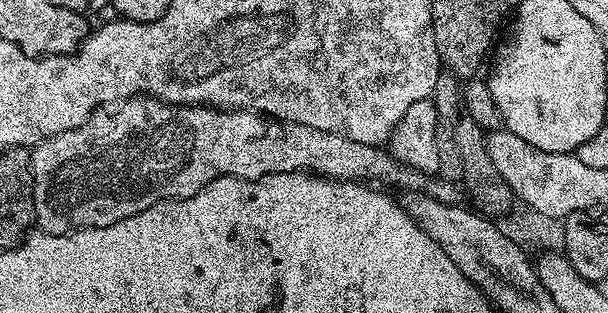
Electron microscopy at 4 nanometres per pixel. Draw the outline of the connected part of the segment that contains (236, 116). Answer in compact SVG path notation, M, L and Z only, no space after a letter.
M127 99L121 104L117 106L118 109L115 113L110 113L105 117L105 112L98 111L95 112L93 117L89 117L88 120L85 121L80 127L76 127L72 131L64 131L60 135L56 135L55 137L49 137L46 141L41 141L38 145L33 146L31 155L30 155L30 170L32 171L32 179L34 180L34 220L36 222L37 228L44 233L51 233L52 235L64 235L65 233L75 233L78 229L108 229L113 227L116 223L120 223L121 221L128 221L132 215L136 215L137 213L145 213L148 207L152 207L158 201L173 201L179 197L191 197L192 195L196 195L202 189L209 189L211 183L213 181L221 181L223 179L241 179L243 181L254 181L257 177L267 177L268 175L272 175L273 173L306 173L309 175L313 175L316 178L321 179L329 179L332 181L337 181L339 183L377 183L379 186L382 185L399 185L402 188L402 191L406 193L421 193L425 194L425 196L431 197L432 199L439 201L440 203L444 203L445 205L457 205L459 204L460 198L458 198L458 189L459 186L455 184L453 181L444 181L441 179L431 179L427 174L421 173L419 170L410 169L406 165L402 165L397 159L393 156L393 154L387 151L385 148L369 145L368 143L360 143L359 141L353 141L352 139L348 139L347 137L341 137L340 135L336 135L335 133L329 133L328 131L320 131L316 127L308 127L306 125L295 125L293 123L287 124L285 126L286 129L286 138L283 139L280 134L273 133L270 129L259 129L261 118L252 111L227 111L225 109L211 109L205 105L168 105L165 101L155 101L153 99Z

